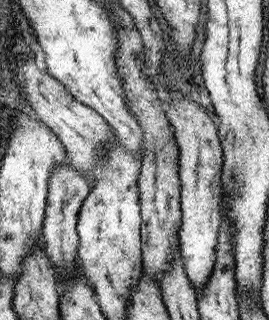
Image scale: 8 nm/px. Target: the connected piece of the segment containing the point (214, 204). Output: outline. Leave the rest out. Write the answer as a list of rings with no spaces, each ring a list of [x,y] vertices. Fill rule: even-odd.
[[[173,91],[173,98],[167,102],[165,112],[173,123],[177,142],[181,147],[181,160],[179,171],[181,173],[181,210],[183,211],[183,224],[180,226],[180,255],[187,278],[193,283],[194,289],[201,290],[205,283],[212,277],[213,269],[216,268],[216,246],[219,244],[220,222],[222,216],[223,181],[224,181],[224,151],[220,142],[220,129],[208,117],[207,113],[199,109],[199,105],[189,99],[186,93]]]

